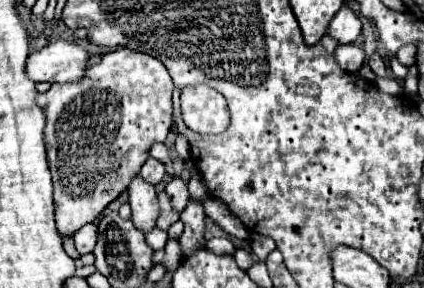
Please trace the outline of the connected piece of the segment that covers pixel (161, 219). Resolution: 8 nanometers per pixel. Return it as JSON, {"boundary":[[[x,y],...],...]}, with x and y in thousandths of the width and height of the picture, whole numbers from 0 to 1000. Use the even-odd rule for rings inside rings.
{"boundary":[[[375,670],[375,753],[370,753],[370,788],[394,802],[413,767],[422,767],[422,740],[408,733],[399,712],[399,691],[389,670]]]}

